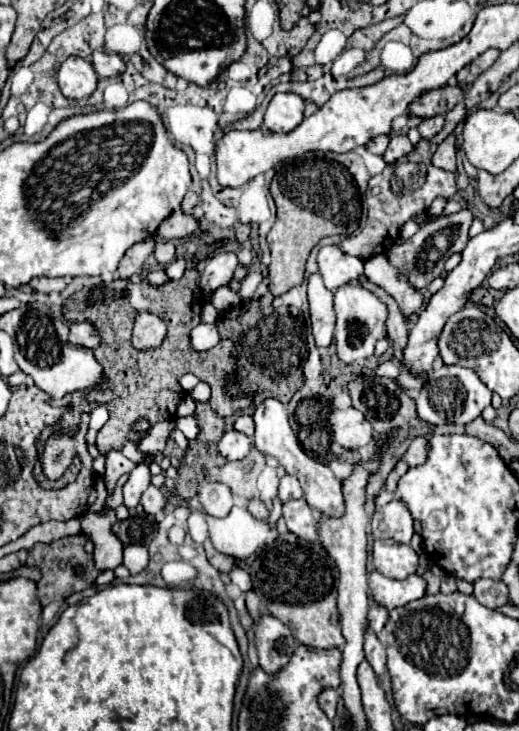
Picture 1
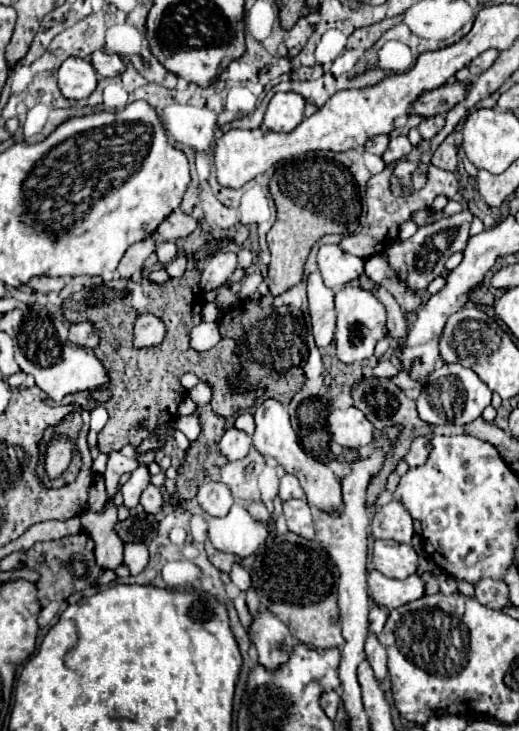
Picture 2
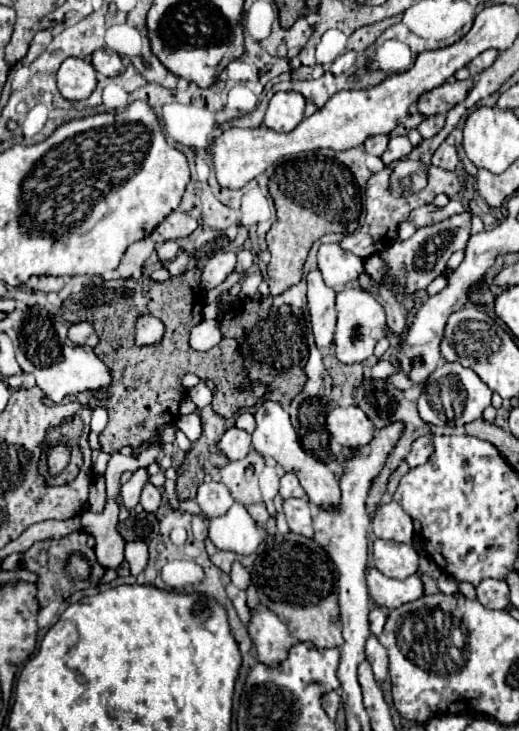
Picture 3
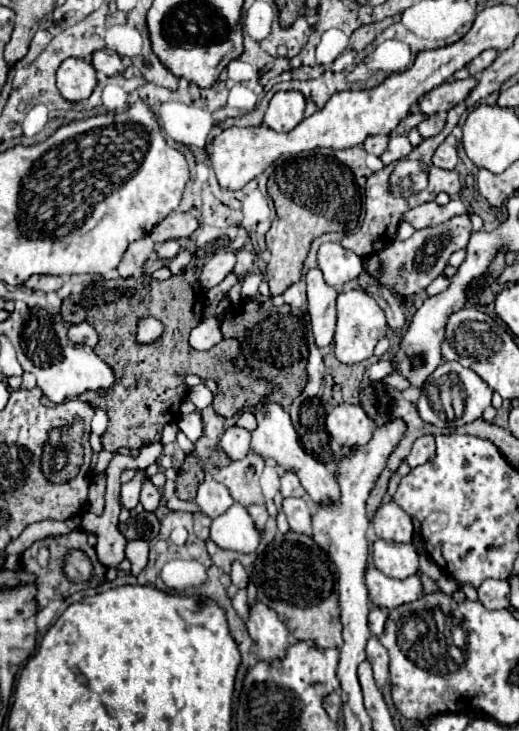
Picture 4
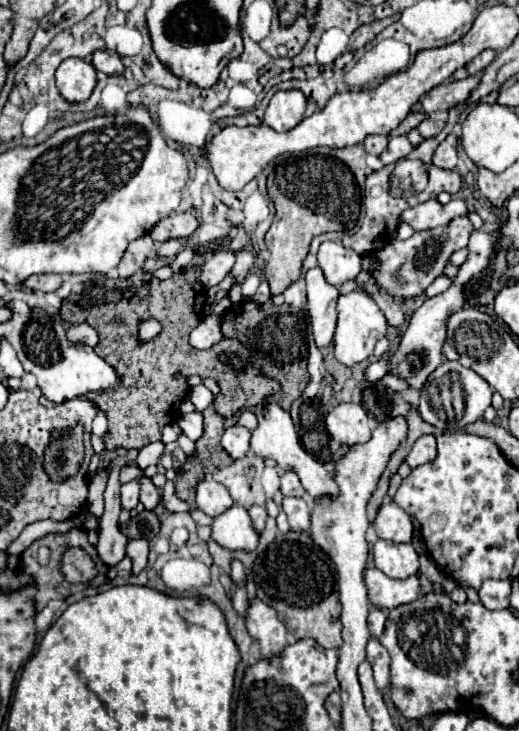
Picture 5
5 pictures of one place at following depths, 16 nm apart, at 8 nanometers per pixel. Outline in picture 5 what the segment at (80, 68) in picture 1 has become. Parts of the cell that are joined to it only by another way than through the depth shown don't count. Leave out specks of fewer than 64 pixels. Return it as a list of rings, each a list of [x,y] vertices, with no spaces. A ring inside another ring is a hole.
[[[66,58],[56,70],[56,86],[68,102],[88,100],[96,86],[96,70],[82,58]]]

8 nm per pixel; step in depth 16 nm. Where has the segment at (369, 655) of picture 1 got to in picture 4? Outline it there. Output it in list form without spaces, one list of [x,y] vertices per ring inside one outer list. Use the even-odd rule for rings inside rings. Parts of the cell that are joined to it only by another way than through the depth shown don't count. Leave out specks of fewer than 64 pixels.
[[[370,636],[368,644],[366,644],[366,660],[372,664],[374,670],[374,678],[376,684],[382,688],[388,682],[388,652],[386,648],[378,642],[376,636]]]

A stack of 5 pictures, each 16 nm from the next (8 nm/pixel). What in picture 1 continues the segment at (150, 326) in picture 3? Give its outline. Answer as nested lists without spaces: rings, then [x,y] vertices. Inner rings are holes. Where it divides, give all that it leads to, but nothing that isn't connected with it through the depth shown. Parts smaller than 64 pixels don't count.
[[[140,312],[134,322],[132,346],[136,350],[154,350],[164,342],[166,332],[168,328],[160,316],[150,312]]]

